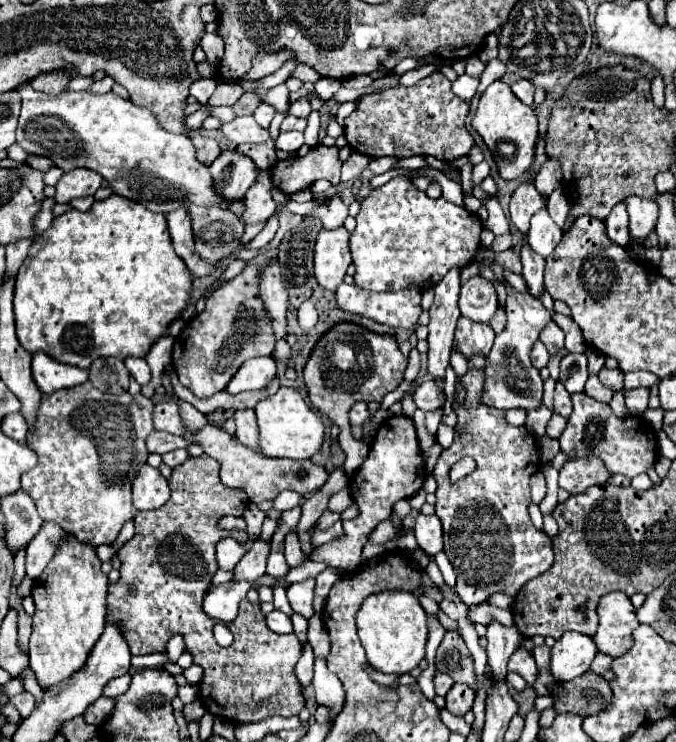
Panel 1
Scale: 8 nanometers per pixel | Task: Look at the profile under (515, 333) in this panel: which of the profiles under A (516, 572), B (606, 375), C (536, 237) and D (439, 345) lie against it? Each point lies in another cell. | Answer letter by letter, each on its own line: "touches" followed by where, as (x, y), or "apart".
A: touches (482, 391)
B: apart
C: apart
D: apart

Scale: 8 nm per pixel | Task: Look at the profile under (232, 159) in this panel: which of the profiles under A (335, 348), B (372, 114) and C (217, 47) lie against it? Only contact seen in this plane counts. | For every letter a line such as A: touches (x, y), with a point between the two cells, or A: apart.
A: apart
B: apart
C: apart

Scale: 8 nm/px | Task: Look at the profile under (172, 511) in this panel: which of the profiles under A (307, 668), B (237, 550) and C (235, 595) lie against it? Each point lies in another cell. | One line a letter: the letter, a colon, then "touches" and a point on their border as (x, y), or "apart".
A: touches (295, 673)
B: touches (222, 539)
C: touches (203, 608)

